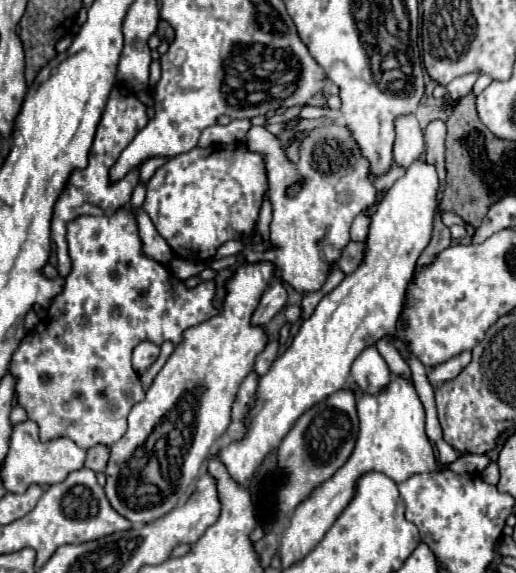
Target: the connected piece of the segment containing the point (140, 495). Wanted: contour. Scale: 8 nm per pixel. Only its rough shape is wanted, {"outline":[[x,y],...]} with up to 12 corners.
{"outline":[[240,265],[110,447],[132,523],[186,499],[254,357],[276,265]]}

